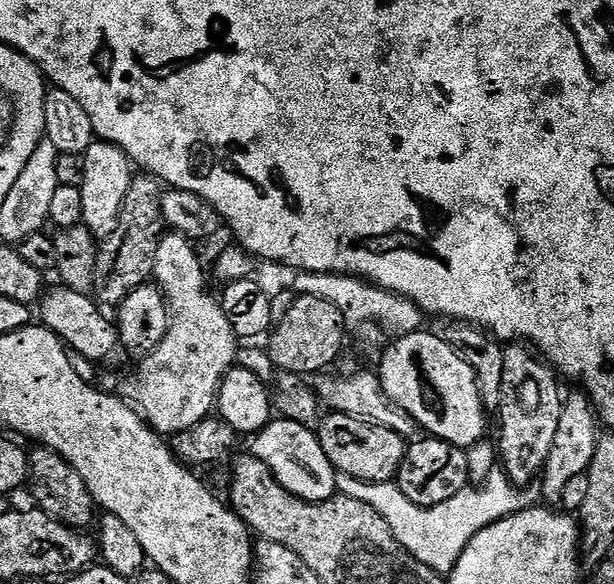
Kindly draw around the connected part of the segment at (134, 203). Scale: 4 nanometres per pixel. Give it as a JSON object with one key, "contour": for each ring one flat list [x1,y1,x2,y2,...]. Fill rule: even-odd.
{"contour":[[139,173,132,178,129,193,125,193,125,201,121,205,117,229,113,229,111,236,102,240,99,247,93,295,100,304,122,303,133,289,144,286,154,276,157,245,165,234,161,207,163,192,160,180,154,175]]}

